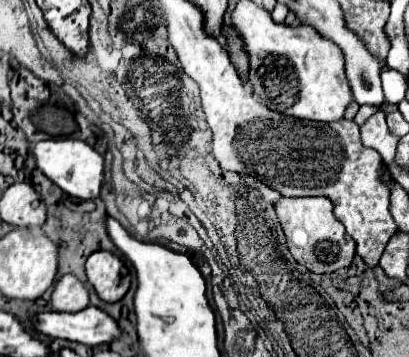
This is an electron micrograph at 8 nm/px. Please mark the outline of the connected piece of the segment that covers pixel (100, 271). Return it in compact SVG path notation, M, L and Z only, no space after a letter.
M95 251L89 255L85 269L89 283L103 301L115 303L123 299L129 289L129 271L117 255L109 251Z

